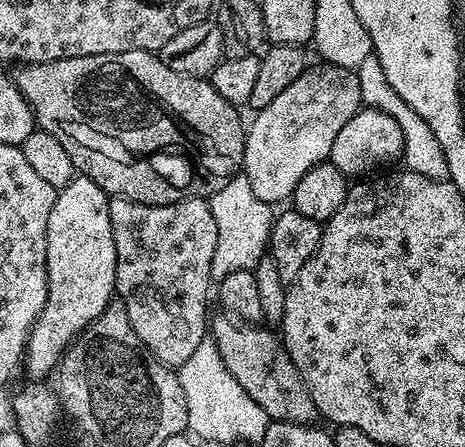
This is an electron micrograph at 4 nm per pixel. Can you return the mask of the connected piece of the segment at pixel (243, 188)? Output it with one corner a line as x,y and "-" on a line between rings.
243,176
232,178
226,186
219,188
219,192
215,192
208,199
208,203
211,216
215,216
215,228
219,228
219,244
215,244
215,256
211,260
213,278
220,280
231,276
231,272
253,270
257,263
266,257
269,249
269,237
275,217
274,207
268,202
259,200
259,196
251,192
251,184

